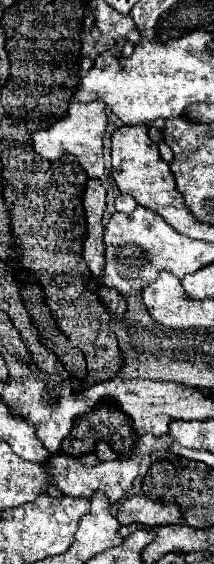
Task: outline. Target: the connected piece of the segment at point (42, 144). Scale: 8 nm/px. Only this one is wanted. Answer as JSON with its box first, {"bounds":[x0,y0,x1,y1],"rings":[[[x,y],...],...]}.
{"bounds":[33,100,107,178],"rings":[[[73,100],[69,106],[69,114],[61,118],[57,124],[53,124],[49,130],[35,132],[33,134],[33,148],[45,158],[45,160],[57,160],[63,154],[77,156],[79,164],[85,168],[85,172],[91,178],[101,178],[105,170],[105,158],[103,158],[103,132],[107,128],[107,104],[105,102],[79,102]]]}

